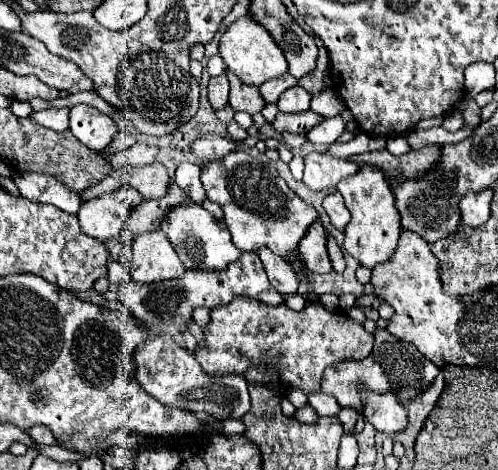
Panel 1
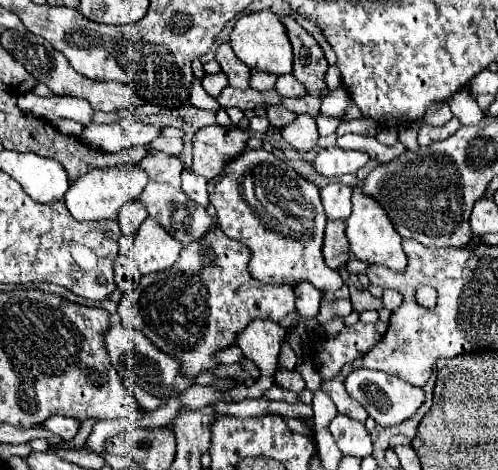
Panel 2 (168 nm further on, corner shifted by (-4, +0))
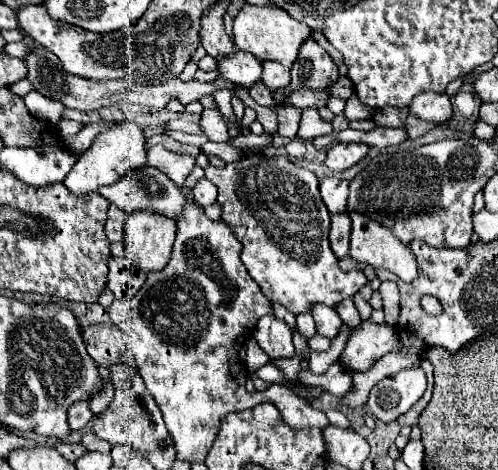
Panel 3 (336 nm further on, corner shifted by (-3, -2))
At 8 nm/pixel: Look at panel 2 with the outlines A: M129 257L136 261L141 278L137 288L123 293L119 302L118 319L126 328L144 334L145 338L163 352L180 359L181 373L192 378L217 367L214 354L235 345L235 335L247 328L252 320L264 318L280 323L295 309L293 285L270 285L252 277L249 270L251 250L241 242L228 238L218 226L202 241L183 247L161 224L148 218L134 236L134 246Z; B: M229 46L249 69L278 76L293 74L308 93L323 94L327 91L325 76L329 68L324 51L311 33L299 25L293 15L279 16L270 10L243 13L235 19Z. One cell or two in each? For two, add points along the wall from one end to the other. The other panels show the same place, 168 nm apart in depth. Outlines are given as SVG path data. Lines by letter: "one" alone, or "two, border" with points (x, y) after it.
A: two, border (183, 247), (179, 253), (179, 258), (168, 268), (159, 272), (141, 275)
B: two, border (281, 17), (281, 23), (292, 51), (291, 72)

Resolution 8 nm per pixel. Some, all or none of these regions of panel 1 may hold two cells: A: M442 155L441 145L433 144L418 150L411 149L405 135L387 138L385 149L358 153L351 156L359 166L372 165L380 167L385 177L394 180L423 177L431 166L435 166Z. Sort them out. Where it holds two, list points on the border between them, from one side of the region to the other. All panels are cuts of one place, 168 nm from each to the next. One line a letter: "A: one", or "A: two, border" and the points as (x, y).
A: two, border (384, 149), (387, 149), (394, 155), (400, 155), (410, 149)

